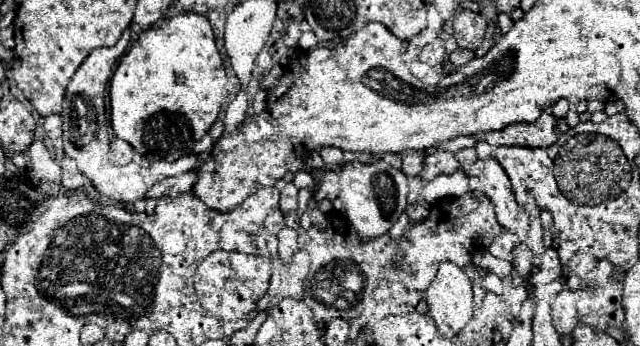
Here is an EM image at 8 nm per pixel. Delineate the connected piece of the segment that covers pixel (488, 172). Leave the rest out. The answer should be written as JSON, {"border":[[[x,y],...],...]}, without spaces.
{"border":[[[495,157],[485,161],[485,171],[479,177],[479,181],[481,181],[481,193],[485,193],[485,197],[489,197],[489,201],[495,205],[499,225],[503,225],[507,231],[515,231],[521,207],[517,205],[509,179],[501,169],[501,165],[495,161]]]}

